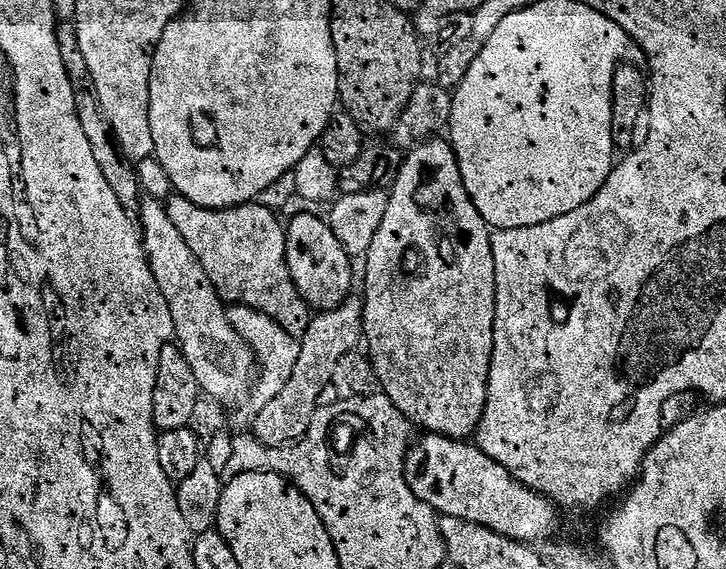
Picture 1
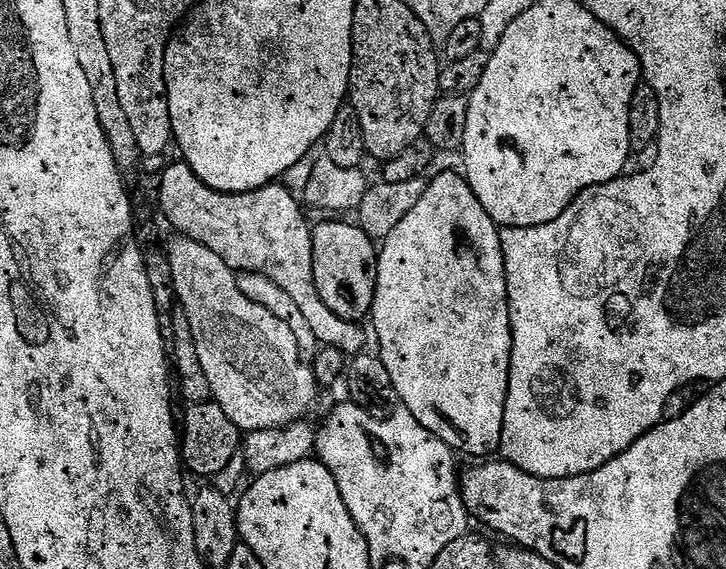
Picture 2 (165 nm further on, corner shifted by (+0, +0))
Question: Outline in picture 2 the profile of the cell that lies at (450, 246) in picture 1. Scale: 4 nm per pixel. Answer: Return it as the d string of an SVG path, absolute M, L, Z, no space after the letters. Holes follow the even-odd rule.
M440 170L437 176L430 179L424 185L422 198L418 198L418 206L390 230L390 234L384 237L378 248L376 257L376 293L372 303L370 321L372 328L376 331L376 340L380 343L378 355L382 366L386 366L386 374L398 394L401 405L415 420L430 434L434 434L453 453L464 456L480 456L476 458L488 458L491 452L500 452L502 442L502 422L506 418L508 406L508 375L510 374L510 362L514 355L514 326L510 322L510 310L508 309L508 269L502 254L500 245L501 229L486 214L482 202L472 193L472 188L462 188L458 182L448 182L448 170Z

